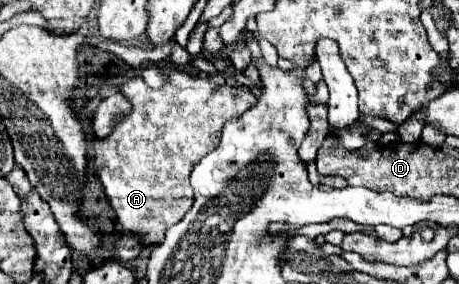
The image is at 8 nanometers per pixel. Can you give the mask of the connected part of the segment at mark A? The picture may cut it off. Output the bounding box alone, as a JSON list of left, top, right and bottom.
[94,64,256,246]

